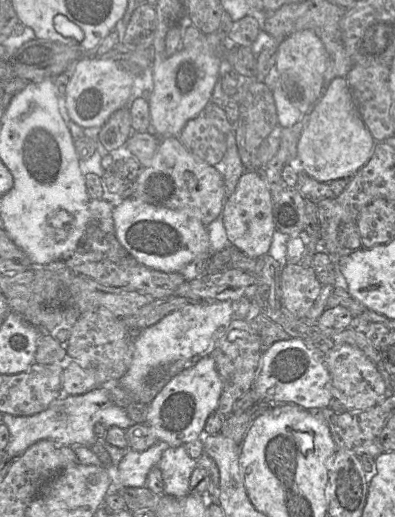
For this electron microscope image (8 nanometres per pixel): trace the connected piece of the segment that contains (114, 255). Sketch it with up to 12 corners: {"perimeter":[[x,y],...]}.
{"perimeter":[[90,199],[90,218],[64,259],[75,274],[153,298],[186,282],[139,263],[115,233],[113,208]]}

